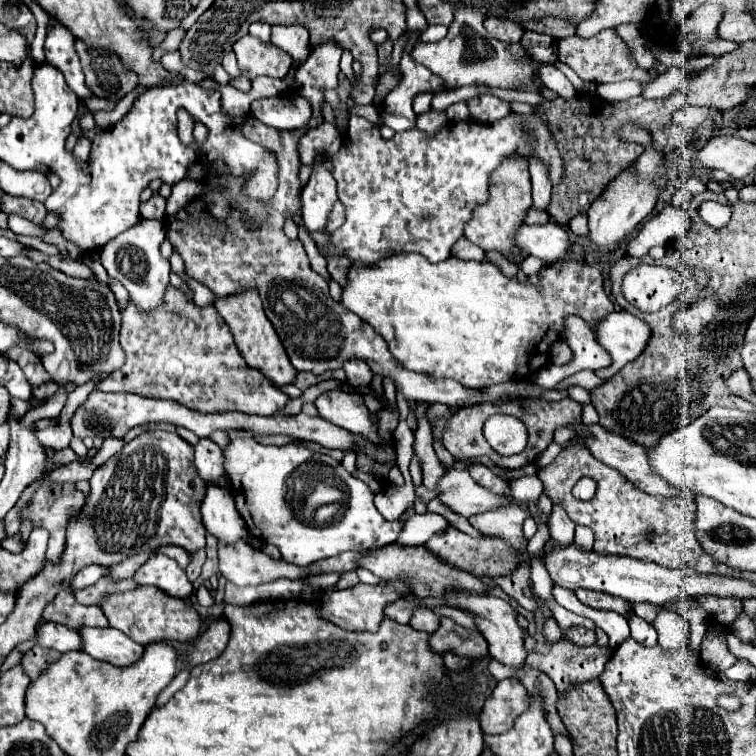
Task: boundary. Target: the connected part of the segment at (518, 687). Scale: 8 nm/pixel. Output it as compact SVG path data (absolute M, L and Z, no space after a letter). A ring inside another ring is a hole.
M518 679L500 681L494 693L488 697L480 725L484 733L504 733L514 725L518 713L522 713L528 705L528 691Z

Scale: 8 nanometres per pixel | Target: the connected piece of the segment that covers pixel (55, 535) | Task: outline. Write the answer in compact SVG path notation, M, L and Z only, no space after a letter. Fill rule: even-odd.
M74 491L74 495L64 495L64 503L28 503L20 519L30 521L32 527L42 527L50 533L46 559L50 563L58 563L66 549L66 525L78 509L84 505L84 493Z

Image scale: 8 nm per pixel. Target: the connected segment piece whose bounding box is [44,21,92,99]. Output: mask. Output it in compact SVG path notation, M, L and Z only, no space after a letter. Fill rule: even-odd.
M60 21L48 29L44 51L46 51L46 63L50 63L58 71L62 71L68 87L80 99L92 97L90 89L86 87L85 77L80 61L78 61L78 53L74 49L74 37L72 37L70 29L64 27Z

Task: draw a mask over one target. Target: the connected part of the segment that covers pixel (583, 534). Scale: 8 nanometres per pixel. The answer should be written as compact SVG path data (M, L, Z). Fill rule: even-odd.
M576 527L574 543L576 543L576 547L580 547L584 551L590 551L590 547L592 547L592 531L586 529L586 527Z

